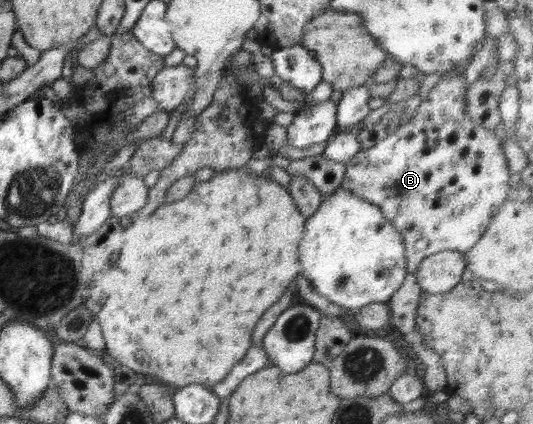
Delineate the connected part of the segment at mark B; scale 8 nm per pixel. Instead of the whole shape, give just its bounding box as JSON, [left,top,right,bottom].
[341,72,511,393]

